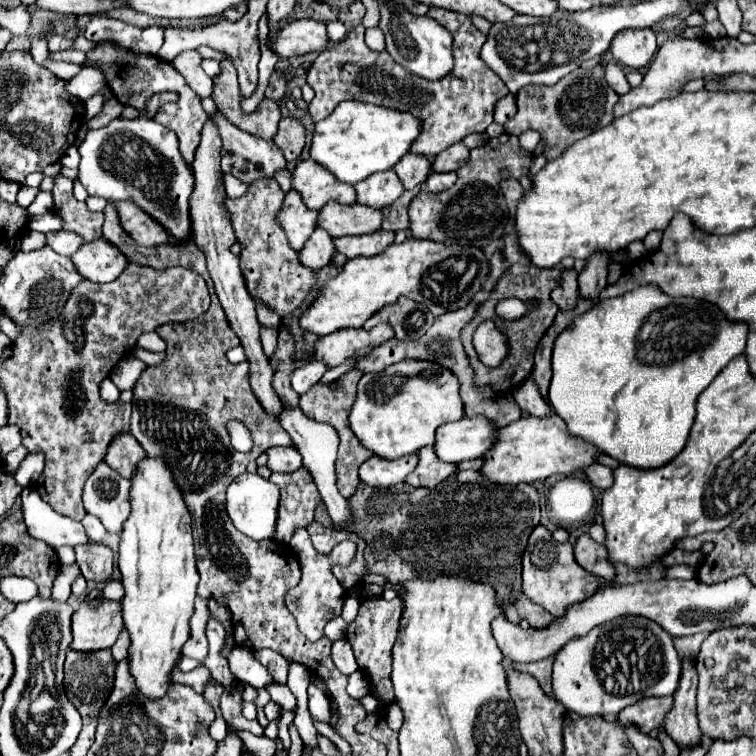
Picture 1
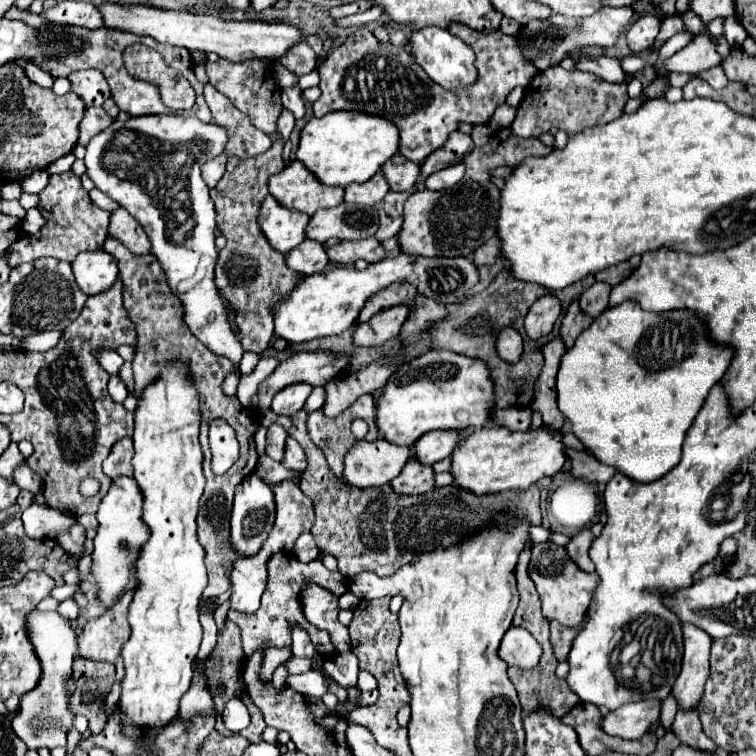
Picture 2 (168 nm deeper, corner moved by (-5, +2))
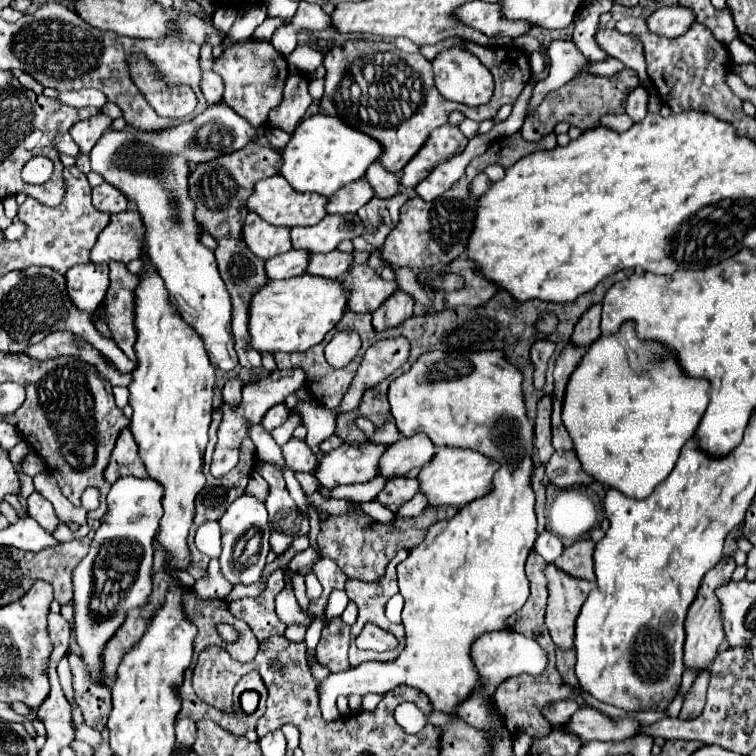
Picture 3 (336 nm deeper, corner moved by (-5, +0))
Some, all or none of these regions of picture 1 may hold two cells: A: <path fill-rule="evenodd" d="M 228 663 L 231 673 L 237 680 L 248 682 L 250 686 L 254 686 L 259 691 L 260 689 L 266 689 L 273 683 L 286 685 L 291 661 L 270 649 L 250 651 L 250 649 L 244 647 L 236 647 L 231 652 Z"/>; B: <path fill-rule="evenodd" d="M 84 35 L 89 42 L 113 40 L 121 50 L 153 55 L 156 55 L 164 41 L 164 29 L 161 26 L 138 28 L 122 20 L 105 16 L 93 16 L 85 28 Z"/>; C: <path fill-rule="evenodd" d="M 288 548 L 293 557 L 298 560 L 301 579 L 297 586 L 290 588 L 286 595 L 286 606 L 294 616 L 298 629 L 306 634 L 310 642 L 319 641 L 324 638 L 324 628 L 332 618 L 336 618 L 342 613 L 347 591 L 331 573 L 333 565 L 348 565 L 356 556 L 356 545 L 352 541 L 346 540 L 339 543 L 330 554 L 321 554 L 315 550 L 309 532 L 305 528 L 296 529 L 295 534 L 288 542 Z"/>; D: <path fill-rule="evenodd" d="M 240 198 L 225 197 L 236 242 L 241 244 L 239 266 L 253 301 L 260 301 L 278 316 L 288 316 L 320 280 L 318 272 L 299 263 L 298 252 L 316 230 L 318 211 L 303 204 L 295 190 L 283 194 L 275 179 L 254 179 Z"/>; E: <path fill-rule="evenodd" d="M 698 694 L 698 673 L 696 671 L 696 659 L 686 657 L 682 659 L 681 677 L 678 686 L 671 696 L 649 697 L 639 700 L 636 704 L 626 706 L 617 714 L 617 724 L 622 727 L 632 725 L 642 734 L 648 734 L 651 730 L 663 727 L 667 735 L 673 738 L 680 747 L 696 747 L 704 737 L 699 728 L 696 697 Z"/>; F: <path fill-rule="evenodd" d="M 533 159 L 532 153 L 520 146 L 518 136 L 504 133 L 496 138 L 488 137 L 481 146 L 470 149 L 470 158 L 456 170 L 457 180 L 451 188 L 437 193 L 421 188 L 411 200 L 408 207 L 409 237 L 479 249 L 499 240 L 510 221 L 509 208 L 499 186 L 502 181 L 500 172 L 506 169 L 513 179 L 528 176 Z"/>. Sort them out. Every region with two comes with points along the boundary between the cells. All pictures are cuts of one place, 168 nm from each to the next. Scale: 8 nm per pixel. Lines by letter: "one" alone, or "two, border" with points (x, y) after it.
A: two, border (254, 651), (254, 657), (276, 682)
B: one
C: one
D: two, border (285, 194), (275, 213), (275, 221), (286, 235), (288, 243), (297, 253)
E: two, border (673, 697), (670, 709), (664, 715), (662, 726)
F: one

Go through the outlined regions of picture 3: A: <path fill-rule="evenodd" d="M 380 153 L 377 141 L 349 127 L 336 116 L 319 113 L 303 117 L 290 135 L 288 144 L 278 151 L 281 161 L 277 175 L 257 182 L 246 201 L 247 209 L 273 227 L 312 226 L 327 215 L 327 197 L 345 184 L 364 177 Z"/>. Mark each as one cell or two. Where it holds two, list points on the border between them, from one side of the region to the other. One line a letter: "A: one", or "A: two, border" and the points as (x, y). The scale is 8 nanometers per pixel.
A: two, border (277, 175), (282, 177), (295, 191), (310, 191), (326, 197)

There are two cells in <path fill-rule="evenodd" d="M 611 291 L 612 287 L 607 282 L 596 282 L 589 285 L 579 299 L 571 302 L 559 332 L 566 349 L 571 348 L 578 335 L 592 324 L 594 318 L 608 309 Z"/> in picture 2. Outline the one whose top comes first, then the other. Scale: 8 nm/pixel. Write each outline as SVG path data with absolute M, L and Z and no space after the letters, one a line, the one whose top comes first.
M596 282L579 296L580 308L584 309L594 318L597 318L609 307L609 299L612 287L607 282Z
M574 299L573 302L571 302L563 317L559 332L564 345L566 345L566 349L571 348L576 338L578 338L578 335L580 335L583 330L586 330L586 328L592 324L593 320L593 316L584 312L583 308L580 308L579 299Z

